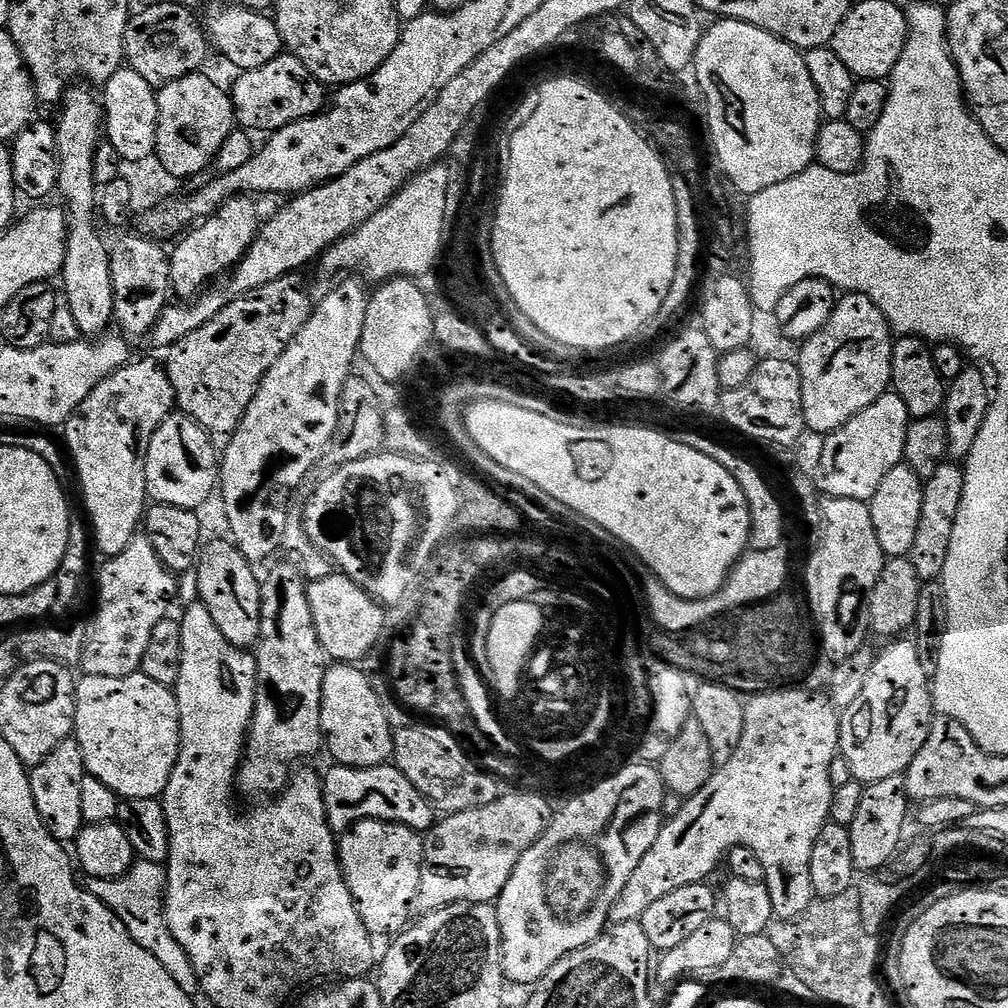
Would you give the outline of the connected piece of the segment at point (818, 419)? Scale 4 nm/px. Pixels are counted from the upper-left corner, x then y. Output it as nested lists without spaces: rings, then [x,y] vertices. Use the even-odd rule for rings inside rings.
[[[869,296],[841,297],[826,326],[800,347],[796,361],[802,374],[804,426],[810,434],[831,435],[891,387],[894,334]]]

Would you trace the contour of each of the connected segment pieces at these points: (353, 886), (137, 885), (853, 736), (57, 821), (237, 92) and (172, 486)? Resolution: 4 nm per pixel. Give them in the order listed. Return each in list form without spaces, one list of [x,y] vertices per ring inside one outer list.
[[[362,820],[339,837],[338,855],[340,869],[344,871],[344,881],[350,894],[356,900],[362,922],[369,936],[395,938],[409,927],[412,916],[412,904],[417,903],[420,894],[420,871],[424,868],[424,840],[421,833],[404,828],[400,824],[385,824],[382,820]]]
[[[139,859],[118,879],[101,880],[87,877],[85,891],[99,898],[127,928],[132,940],[156,963],[171,974],[183,990],[190,992],[197,987],[196,974],[188,956],[169,934],[167,920],[164,916],[164,893],[167,891],[167,869],[157,861]]]
[[[908,638],[897,639],[887,646],[873,662],[858,707],[851,713],[852,724],[845,723],[840,729],[839,755],[848,763],[851,779],[864,786],[903,777],[918,750],[922,750],[934,719],[930,676],[924,673],[915,646]]]
[[[72,736],[61,742],[43,763],[31,771],[31,793],[34,794],[39,816],[48,833],[60,843],[73,843],[85,825],[82,818],[82,782],[85,775],[81,746]]]
[[[282,54],[265,68],[256,72],[245,72],[237,77],[236,85],[230,88],[234,120],[239,127],[241,124],[252,132],[279,132],[288,124],[319,116],[326,107],[325,85],[312,79],[308,69],[298,66],[296,57],[291,54]]]
[[[173,414],[164,421],[152,439],[146,460],[146,478],[153,501],[168,508],[181,504],[184,510],[200,510],[218,488],[218,456],[212,451],[207,433],[183,414]]]

